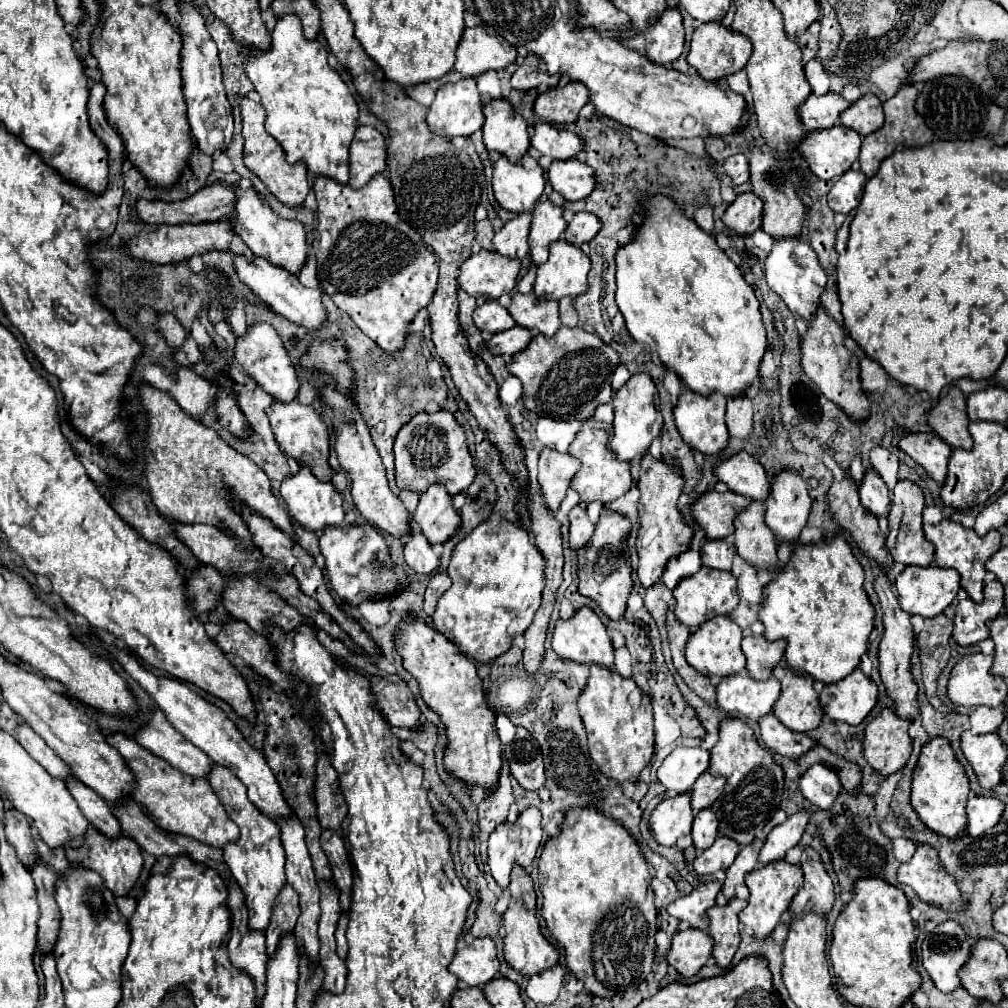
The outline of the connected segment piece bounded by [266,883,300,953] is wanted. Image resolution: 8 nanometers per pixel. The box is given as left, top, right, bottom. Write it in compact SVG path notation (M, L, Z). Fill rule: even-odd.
M288 883L276 895L274 907L272 907L272 919L270 919L270 925L266 929L266 949L268 949L268 953L272 953L272 949L276 949L276 941L280 939L280 933L288 933L288 931L294 929L296 919L300 915L298 899L300 899L300 895Z

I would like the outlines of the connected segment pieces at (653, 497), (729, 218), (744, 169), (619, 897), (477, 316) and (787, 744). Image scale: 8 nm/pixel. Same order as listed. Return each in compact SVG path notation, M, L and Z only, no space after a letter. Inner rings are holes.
M646 453L640 461L638 489L640 489L640 503L638 503L640 533L636 543L638 557L640 557L638 579L642 581L644 587L650 587L656 581L660 581L666 561L690 547L692 529L686 525L678 509L678 497L682 495L682 489L684 489L684 475L680 465L668 463L664 457L656 459L650 453Z
M740 193L736 201L726 209L722 221L726 227L740 235L752 235L760 229L764 217L764 205L754 193Z
M738 153L738 155L732 155L724 161L724 171L732 177L732 183L734 185L742 185L750 179L750 171L748 171L748 159L746 155Z
M570 809L566 813L566 821L562 825L562 833L558 837L548 839L548 843L544 845L544 851L542 851L540 861L538 861L538 879L540 879L542 897L544 897L544 903L542 903L540 913L542 913L544 921L546 921L546 927L552 933L552 939L556 941L556 945L560 945L564 949L566 967L576 975L576 979L580 979L584 983L584 989L590 995L602 997L602 999L612 999L618 993L622 993L626 987L638 987L640 983L644 983L644 981L648 981L652 977L654 967L658 963L656 961L656 931L658 931L658 927L656 927L656 915L658 915L658 911L656 911L656 905L654 905L654 893L650 889L650 881L652 881L650 865L644 859L644 855L640 853L640 847L634 841L634 837L620 823L616 823L610 817L604 817L602 813L598 813L594 809Z
M486 301L482 307L478 307L474 311L474 323L480 331L488 331L492 335L512 329L516 325L510 313L498 301Z
M772 713L764 715L760 721L760 735L762 741L766 743L766 747L770 747L772 751L790 757L790 759L798 759L802 753L806 753L808 749L814 747L814 739L808 737L806 733L796 733L786 729Z

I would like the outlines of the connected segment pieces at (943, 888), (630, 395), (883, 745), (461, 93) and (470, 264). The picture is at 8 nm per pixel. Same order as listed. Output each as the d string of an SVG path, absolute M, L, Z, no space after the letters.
M918 843L912 859L900 865L898 881L910 885L916 895L926 903L940 905L948 911L960 911L960 891L950 875L942 875L938 871L938 865L938 851L926 843Z
M636 373L632 375L612 397L612 405L614 405L614 435L610 441L612 451L618 455L618 459L622 461L632 461L634 457L642 457L648 447L650 441L660 435L660 427L662 427L662 415L660 415L660 405L654 403L656 401L656 385L652 381L652 377L648 373Z
M892 707L888 709L882 709L880 715L868 723L866 727L866 737L864 737L864 757L866 761L884 777L896 773L898 769L902 769L912 753L912 739L908 735L908 727L910 727L910 721L908 719L900 719L896 717L898 713L894 713Z
M460 79L438 89L426 117L432 131L442 131L448 137L472 135L484 123L482 99L474 79Z
M480 251L470 255L462 267L458 283L468 295L484 295L486 299L498 299L514 289L520 273L520 261L492 251Z

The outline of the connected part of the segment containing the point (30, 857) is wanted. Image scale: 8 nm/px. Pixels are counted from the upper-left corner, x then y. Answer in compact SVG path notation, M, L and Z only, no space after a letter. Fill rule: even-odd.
M14 809L8 811L4 815L4 825L6 825L6 839L8 843L16 849L18 859L30 869L32 865L36 865L38 853L36 853L36 845L30 833L30 823L22 813L16 813Z

